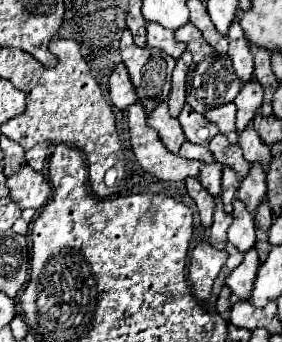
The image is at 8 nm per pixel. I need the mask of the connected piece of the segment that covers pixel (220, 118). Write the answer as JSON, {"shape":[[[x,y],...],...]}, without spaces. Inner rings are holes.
{"shape":[[[228,103],[228,105],[222,105],[222,107],[216,107],[216,109],[208,111],[206,119],[216,123],[220,133],[224,133],[230,143],[238,141],[238,133],[236,133],[236,105],[234,103]]]}

